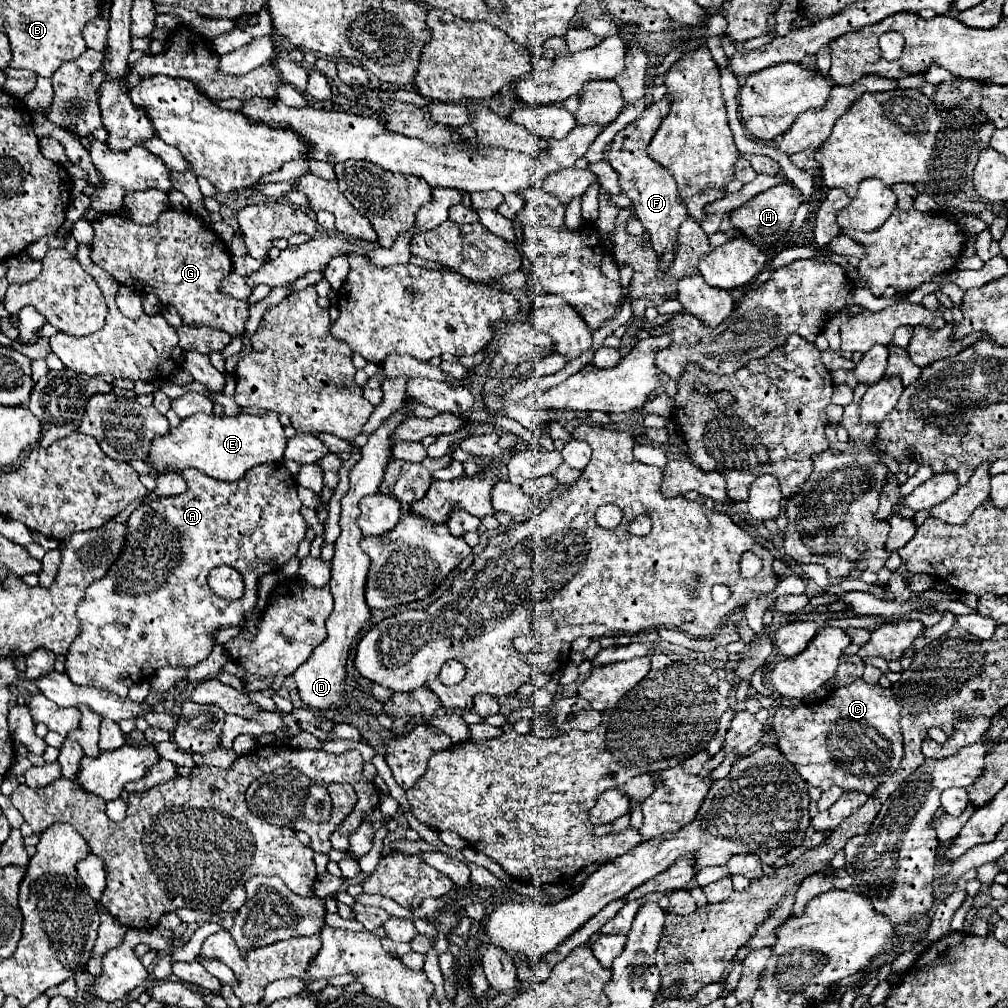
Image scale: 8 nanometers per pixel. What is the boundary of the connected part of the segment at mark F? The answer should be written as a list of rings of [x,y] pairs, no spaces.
[[[663,98],[661,102],[647,106],[647,110],[635,122],[631,122],[625,130],[621,130],[613,138],[613,144],[609,150],[609,164],[619,174],[619,184],[623,188],[625,196],[635,202],[637,218],[643,222],[643,226],[651,234],[651,246],[653,246],[655,254],[659,256],[661,270],[671,268],[671,262],[673,262],[677,248],[679,248],[679,242],[677,242],[679,226],[689,218],[687,208],[683,206],[683,202],[679,198],[673,176],[667,174],[667,170],[663,170],[647,154],[647,144],[655,136],[659,124],[667,116],[667,112],[669,112],[669,98]]]

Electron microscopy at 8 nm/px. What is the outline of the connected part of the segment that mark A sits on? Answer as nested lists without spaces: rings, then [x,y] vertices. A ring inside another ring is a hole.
[[[279,462],[279,464],[259,464],[255,468],[251,468],[241,480],[237,482],[221,482],[221,480],[215,480],[215,478],[209,478],[205,476],[203,472],[199,470],[183,470],[181,472],[185,482],[187,482],[187,492],[185,494],[179,494],[179,496],[169,496],[169,498],[157,498],[157,500],[147,500],[145,504],[141,504],[127,520],[127,526],[129,526],[129,534],[127,534],[127,542],[125,542],[125,548],[123,548],[123,554],[119,556],[119,560],[115,562],[115,566],[111,566],[111,570],[107,572],[105,578],[93,582],[87,590],[85,590],[85,598],[83,602],[79,604],[77,608],[77,618],[81,620],[81,636],[69,646],[69,652],[65,656],[65,674],[71,678],[73,684],[77,686],[93,686],[93,688],[99,688],[99,690],[107,690],[107,692],[115,692],[119,696],[127,696],[129,688],[133,684],[139,684],[139,682],[147,682],[149,676],[163,668],[163,666],[183,666],[183,668],[191,668],[199,662],[203,662],[215,642],[213,642],[213,632],[223,628],[223,626],[237,626],[243,618],[245,612],[253,610],[255,608],[255,602],[257,602],[257,582],[263,574],[267,572],[277,572],[283,568],[283,564],[297,552],[297,546],[299,542],[305,538],[305,532],[307,532],[307,522],[303,520],[299,508],[301,508],[301,500],[297,498],[297,484],[295,484],[295,478],[287,472],[287,468]],[[217,566],[233,566],[235,570],[239,570],[239,574],[243,576],[243,584],[245,584],[245,590],[243,590],[243,598],[239,600],[223,600],[219,596],[213,594],[213,590],[209,588],[207,584],[207,576],[213,568]]]

